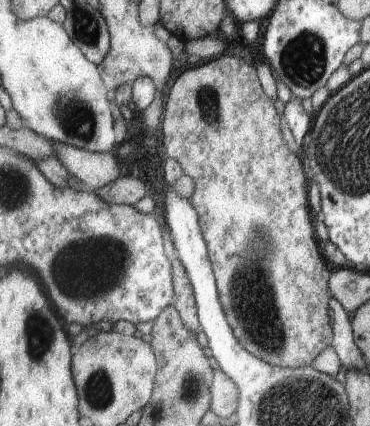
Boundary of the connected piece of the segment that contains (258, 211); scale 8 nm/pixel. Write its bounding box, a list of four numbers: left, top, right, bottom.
[161,55,332,368]

